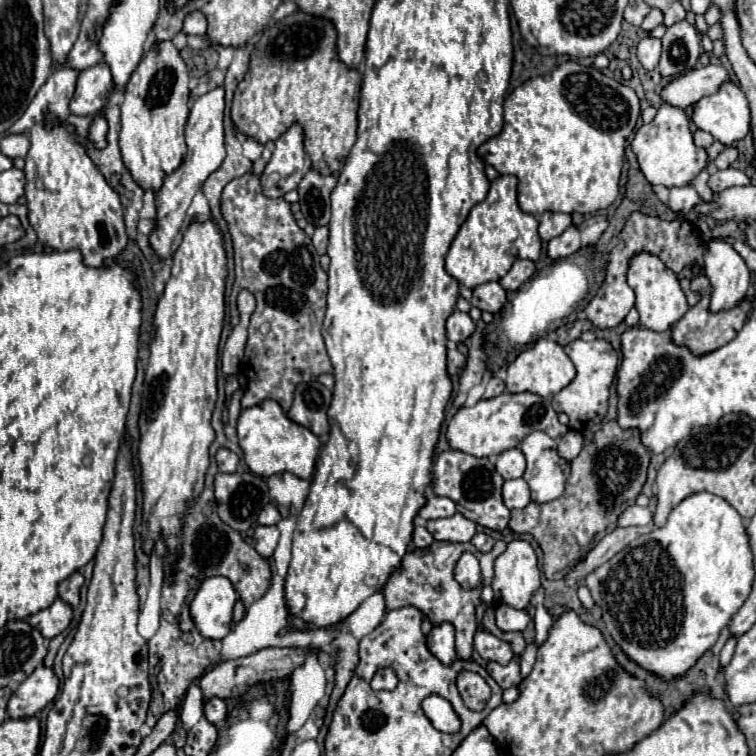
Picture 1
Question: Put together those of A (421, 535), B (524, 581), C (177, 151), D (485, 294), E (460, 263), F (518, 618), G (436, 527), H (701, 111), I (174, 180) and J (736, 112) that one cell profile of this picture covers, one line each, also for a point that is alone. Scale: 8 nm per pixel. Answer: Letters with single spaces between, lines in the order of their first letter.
A
B
C
D
E
F
G
H J
I

